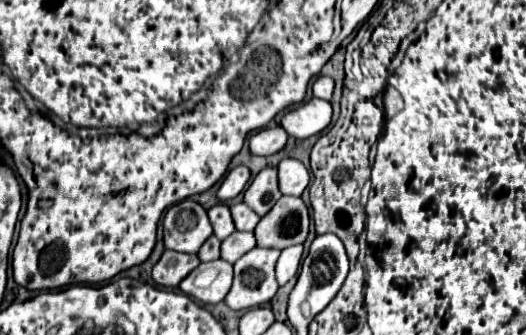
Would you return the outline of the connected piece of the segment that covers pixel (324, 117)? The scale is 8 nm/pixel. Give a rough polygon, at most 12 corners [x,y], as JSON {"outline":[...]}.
{"outline":[[312,98],[282,116],[288,136],[320,134],[332,118],[330,102]]}

